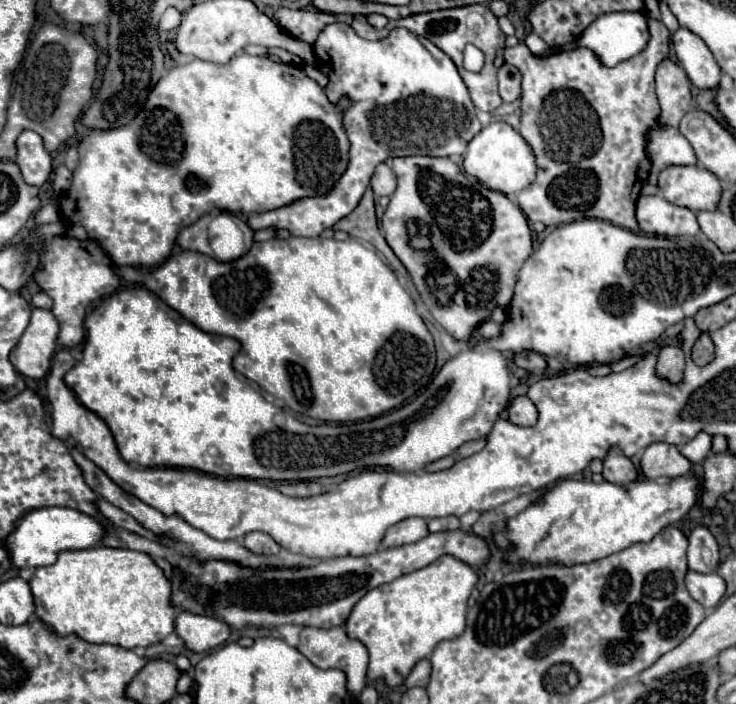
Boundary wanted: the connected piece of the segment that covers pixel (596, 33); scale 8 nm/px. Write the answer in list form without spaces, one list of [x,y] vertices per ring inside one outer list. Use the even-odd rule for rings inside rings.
[[[608,12],[598,16],[578,38],[578,46],[584,46],[592,50],[604,66],[616,66],[636,54],[640,54],[646,44],[648,44],[650,32],[648,32],[648,22],[642,12]]]

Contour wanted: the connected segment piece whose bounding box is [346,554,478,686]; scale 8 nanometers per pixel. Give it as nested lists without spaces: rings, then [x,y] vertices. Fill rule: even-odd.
[[[446,554],[434,560],[432,564],[414,570],[410,574],[404,574],[390,584],[382,584],[372,592],[368,592],[366,596],[362,596],[346,620],[346,632],[348,636],[364,642],[364,646],[370,652],[368,680],[384,678],[388,686],[400,686],[404,678],[410,674],[412,666],[418,660],[430,656],[430,652],[436,648],[440,640],[452,640],[460,636],[460,632],[464,632],[466,628],[466,602],[476,582],[478,582],[478,574],[472,566]]]

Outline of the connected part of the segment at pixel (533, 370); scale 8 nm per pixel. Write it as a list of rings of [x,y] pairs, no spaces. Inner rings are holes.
[[[522,354],[522,356],[518,356],[516,360],[516,366],[520,366],[522,370],[526,370],[528,374],[540,374],[540,372],[544,372],[546,370],[546,362],[542,360],[542,356],[538,356],[538,354]]]

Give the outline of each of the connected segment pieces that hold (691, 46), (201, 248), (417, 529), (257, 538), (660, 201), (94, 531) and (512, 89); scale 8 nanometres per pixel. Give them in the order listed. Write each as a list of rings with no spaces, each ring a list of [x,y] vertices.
[[[678,28],[672,34],[672,46],[680,66],[686,76],[698,88],[716,88],[720,80],[720,66],[716,64],[712,52],[704,44],[702,38],[692,34],[686,28]]]
[[[212,214],[208,216],[202,216],[196,224],[184,228],[180,234],[178,234],[178,244],[184,248],[184,250],[194,250],[194,252],[202,252],[202,254],[212,254],[212,248],[210,248],[210,242],[208,242],[208,224],[212,220]]]
[[[418,516],[406,518],[406,520],[394,524],[394,526],[386,532],[386,536],[384,536],[384,540],[382,540],[382,546],[384,546],[384,548],[386,548],[386,546],[392,548],[392,546],[400,546],[400,544],[412,544],[412,542],[422,540],[422,538],[428,536],[428,534],[430,534],[430,530],[428,530],[426,518],[418,518]]]
[[[250,532],[244,536],[244,546],[256,554],[268,554],[274,556],[280,552],[280,546],[274,542],[272,536],[264,532]]]
[[[640,196],[636,204],[636,220],[642,232],[670,238],[694,236],[700,230],[692,210],[670,204],[660,196]]]
[[[40,508],[20,518],[20,524],[16,524],[16,530],[6,538],[6,548],[12,556],[14,566],[38,568],[38,566],[54,564],[60,552],[98,546],[104,536],[106,536],[106,528],[94,516],[88,516],[74,508]]]
[[[504,64],[498,72],[498,82],[500,82],[500,96],[504,102],[514,102],[520,98],[520,72],[516,66]]]

